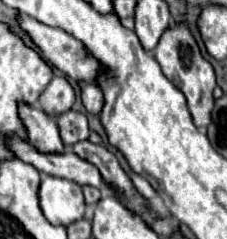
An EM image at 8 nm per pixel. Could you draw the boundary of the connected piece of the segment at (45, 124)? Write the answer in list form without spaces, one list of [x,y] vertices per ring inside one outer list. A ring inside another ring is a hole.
[[[20,104],[20,118],[28,130],[28,142],[42,154],[62,154],[64,142],[56,122],[36,106]]]

